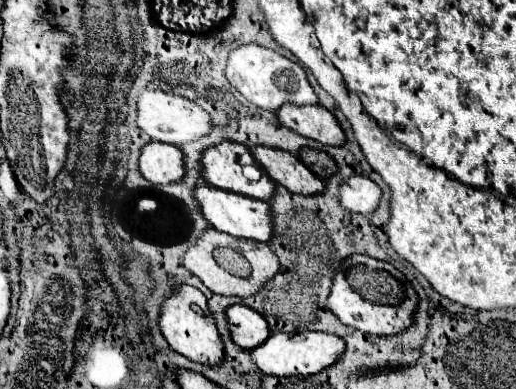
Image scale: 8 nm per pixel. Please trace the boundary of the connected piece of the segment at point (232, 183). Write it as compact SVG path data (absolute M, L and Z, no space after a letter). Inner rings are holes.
M223 141L223 143L215 145L215 147L207 147L207 149L203 151L199 163L201 163L201 175L203 175L203 179L205 179L209 185L213 185L213 187L219 187L219 189L225 189L225 191L235 191L235 193L239 193L239 195L247 195L247 197L261 199L261 201L267 201L267 199L273 195L273 191L275 191L275 181L269 179L267 173L263 173L259 181L251 181L251 179L247 179L247 177L243 175L241 167L243 167L243 165L255 165L255 167L257 167L257 161L255 161L255 157L249 153L249 147L239 145L239 143L235 143L235 141Z

